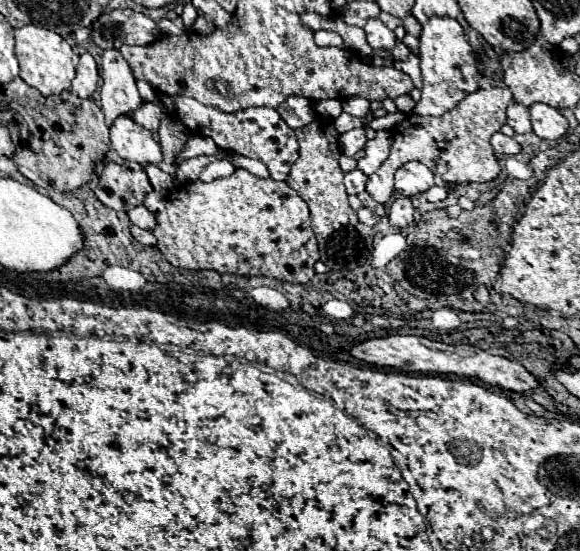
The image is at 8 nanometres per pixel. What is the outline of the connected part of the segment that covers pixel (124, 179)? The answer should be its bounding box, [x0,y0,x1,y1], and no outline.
[94,161,152,211]

